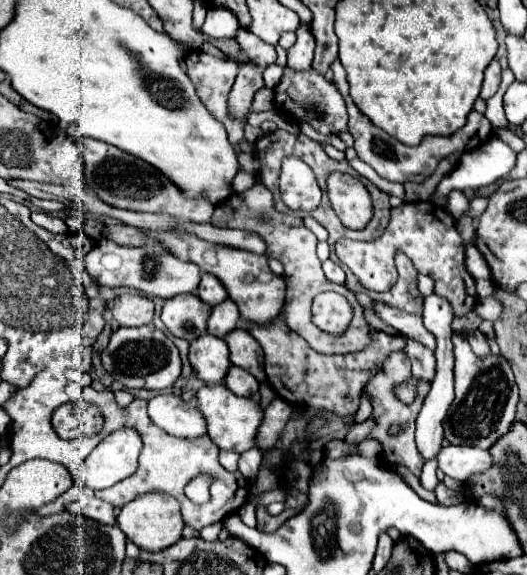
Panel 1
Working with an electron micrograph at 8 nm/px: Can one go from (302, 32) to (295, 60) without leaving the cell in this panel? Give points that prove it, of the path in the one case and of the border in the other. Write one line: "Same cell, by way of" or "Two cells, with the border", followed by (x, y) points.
Same cell, by way of (301, 46)

